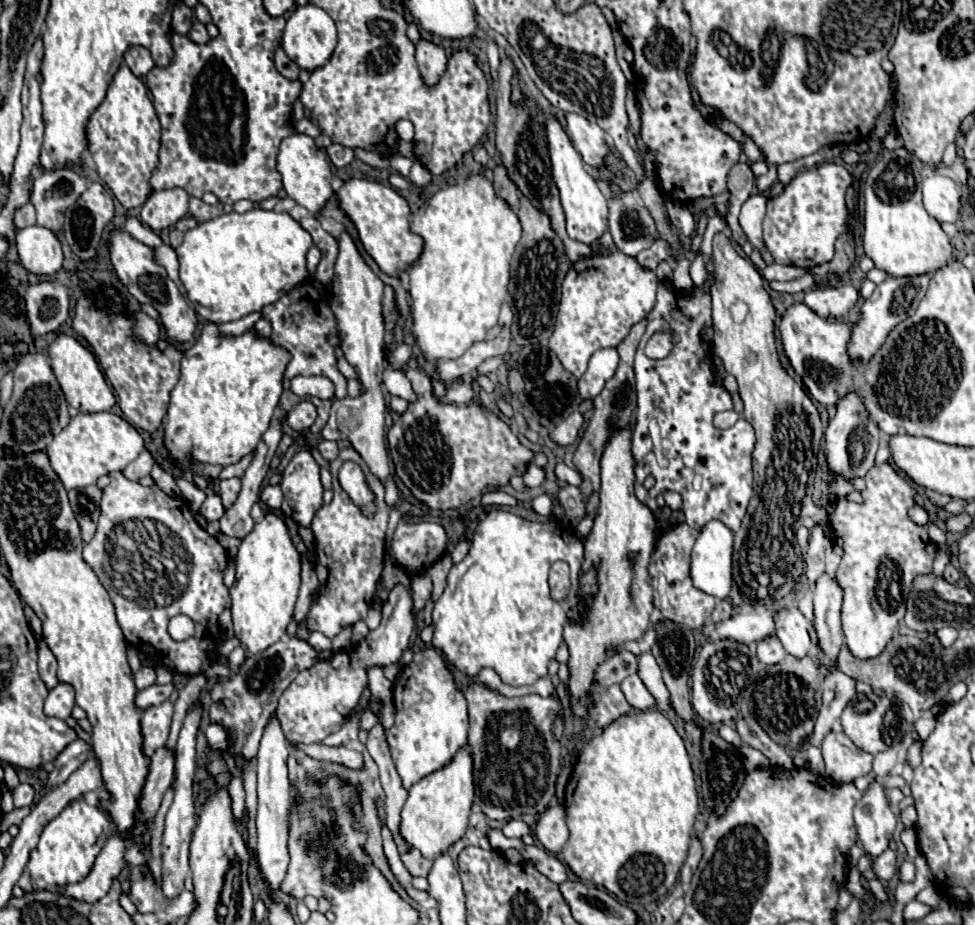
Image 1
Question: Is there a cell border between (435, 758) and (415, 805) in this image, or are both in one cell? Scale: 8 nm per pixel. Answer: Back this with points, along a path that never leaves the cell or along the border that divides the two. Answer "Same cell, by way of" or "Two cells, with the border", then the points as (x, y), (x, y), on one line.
Two cells, with the border (407, 791), (416, 782), (432, 775), (432, 772), (437, 772), (440, 771), (440, 768), (447, 767), (455, 759), (456, 754), (462, 748), (467, 747)

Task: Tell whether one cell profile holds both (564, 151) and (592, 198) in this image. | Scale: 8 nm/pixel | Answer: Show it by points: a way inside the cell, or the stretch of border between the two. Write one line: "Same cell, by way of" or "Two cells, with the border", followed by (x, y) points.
Same cell, by way of (571, 178)

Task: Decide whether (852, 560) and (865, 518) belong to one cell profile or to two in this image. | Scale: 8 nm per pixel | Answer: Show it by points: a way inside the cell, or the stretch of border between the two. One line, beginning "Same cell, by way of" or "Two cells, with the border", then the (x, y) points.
Same cell, by way of (856, 536)

